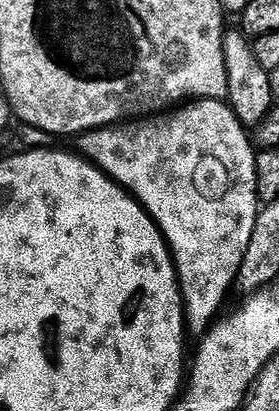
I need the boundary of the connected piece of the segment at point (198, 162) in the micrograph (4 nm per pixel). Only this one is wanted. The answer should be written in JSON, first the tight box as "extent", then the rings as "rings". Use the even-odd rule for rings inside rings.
{"extent":[80,100,259,334],"rings":[[[199,100],[186,103],[168,114],[157,114],[152,118],[141,118],[136,122],[122,122],[108,128],[96,128],[93,132],[87,132],[80,137],[80,155],[86,160],[97,165],[106,176],[120,184],[129,195],[134,196],[144,208],[149,211],[149,217],[161,228],[165,240],[169,243],[169,251],[173,253],[173,260],[177,263],[177,275],[181,282],[181,294],[185,297],[185,318],[190,329],[198,334],[204,334],[213,327],[215,321],[222,315],[221,307],[229,296],[233,284],[238,283],[241,267],[243,266],[248,247],[251,246],[251,236],[255,234],[257,218],[259,215],[259,195],[257,191],[257,157],[253,152],[253,144],[249,141],[246,125],[233,112],[232,107],[224,100]]]}

